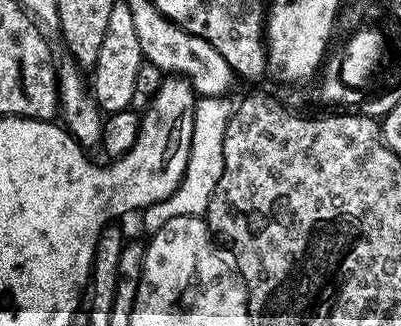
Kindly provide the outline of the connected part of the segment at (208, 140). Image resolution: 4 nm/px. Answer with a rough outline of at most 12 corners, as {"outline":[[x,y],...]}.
{"outline":[[204,96],[194,106],[192,146],[180,186],[141,213],[153,234],[202,216],[224,170],[224,130],[236,104]]}

